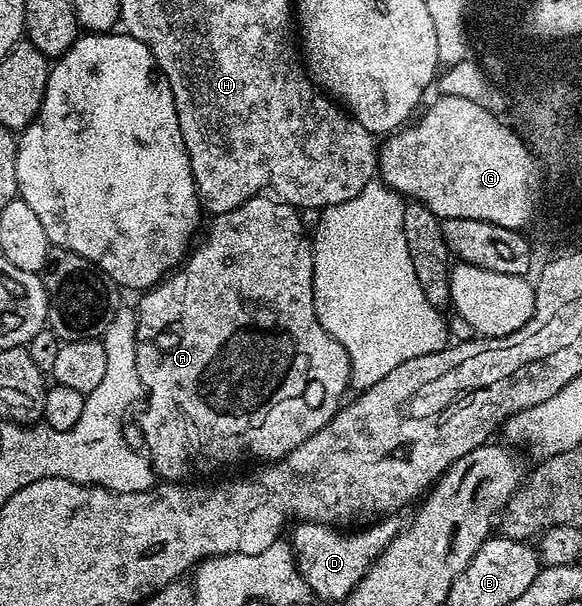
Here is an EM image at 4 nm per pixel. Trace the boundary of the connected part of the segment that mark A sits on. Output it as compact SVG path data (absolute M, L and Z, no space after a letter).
M257 197L248 199L242 205L225 210L212 223L212 228L208 231L208 236L204 239L204 244L200 248L193 250L191 254L185 258L182 266L171 272L167 277L160 280L155 287L148 288L139 296L140 307L138 306L138 314L136 317L136 364L140 367L140 381L143 390L146 392L146 403L148 399L148 427L152 430L152 449L156 453L154 455L154 467L157 472L160 471L165 480L180 481L185 478L184 462L187 459L213 459L214 462L220 463L223 459L240 459L243 455L252 454L256 459L264 459L263 461L275 461L283 459L285 455L289 455L294 449L298 449L298 445L302 445L302 441L306 441L314 433L318 433L318 429L325 427L332 416L336 414L341 406L342 398L340 394L344 390L349 390L350 376L352 374L352 366L348 360L348 354L344 352L344 346L338 341L334 341L334 337L330 337L330 333L326 333L326 329L322 329L322 325L316 316L316 306L314 305L314 292L312 291L312 274L314 273L314 261L312 260L312 244L313 240L304 232L304 223L300 220L301 212L293 207L290 203L282 203L275 197Z

